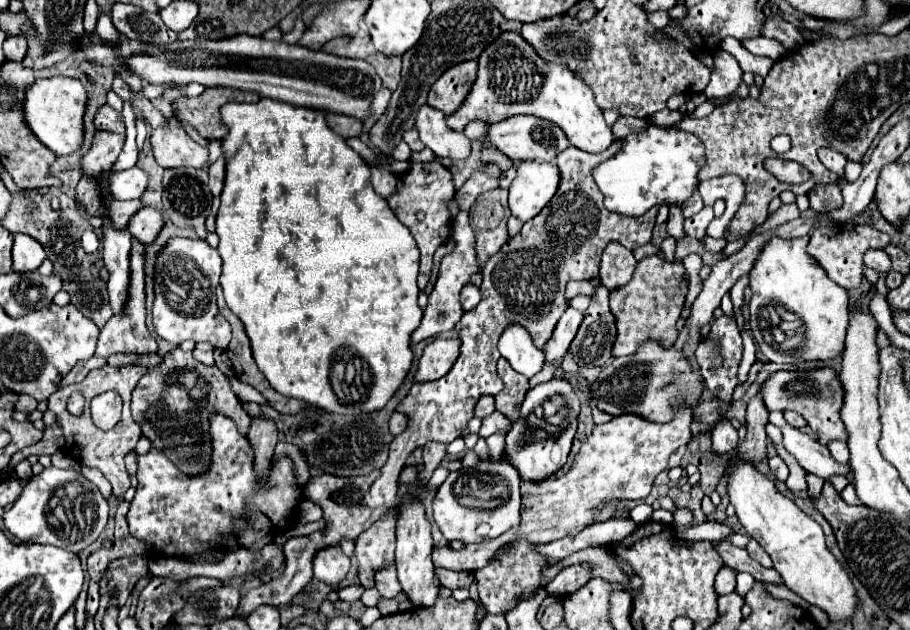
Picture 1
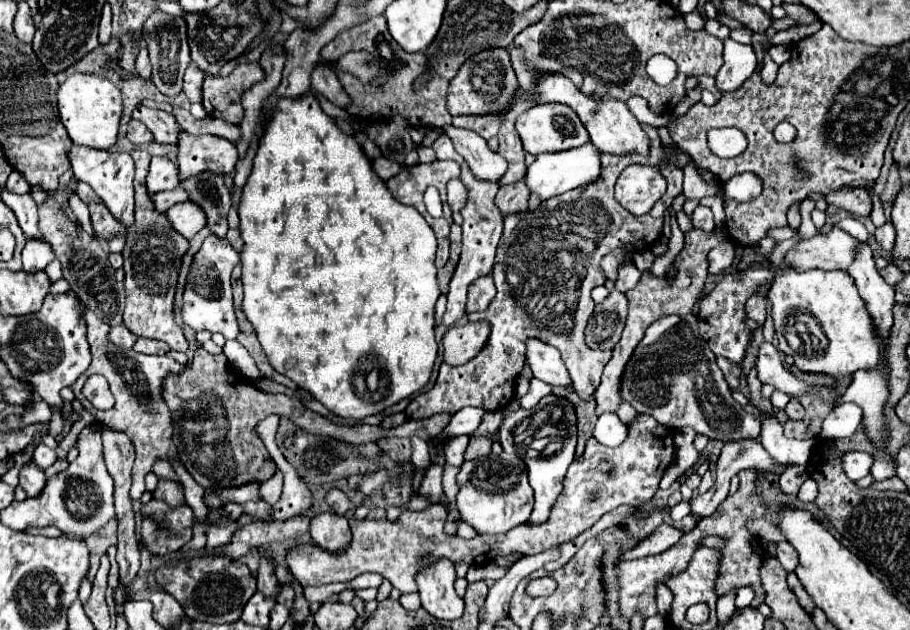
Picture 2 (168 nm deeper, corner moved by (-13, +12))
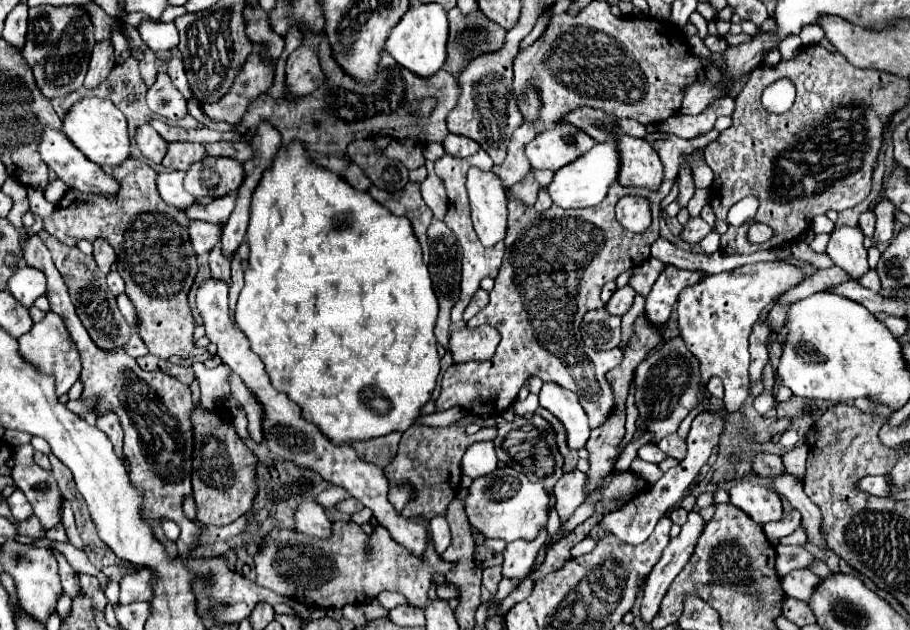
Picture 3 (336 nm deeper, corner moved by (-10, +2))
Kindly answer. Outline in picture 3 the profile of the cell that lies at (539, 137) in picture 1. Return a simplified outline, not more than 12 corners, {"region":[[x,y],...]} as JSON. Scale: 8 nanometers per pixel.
{"region":[[575,125],[541,131],[525,153],[533,169],[557,171],[595,141]]}

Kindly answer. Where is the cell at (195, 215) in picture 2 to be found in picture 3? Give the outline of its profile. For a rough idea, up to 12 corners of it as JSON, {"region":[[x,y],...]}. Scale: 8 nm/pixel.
{"region":[[207,221],[189,223],[195,253],[207,253],[217,243],[221,227]]}

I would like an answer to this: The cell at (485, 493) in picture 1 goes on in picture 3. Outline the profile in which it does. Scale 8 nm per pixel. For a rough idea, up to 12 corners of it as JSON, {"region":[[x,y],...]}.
{"region":[[511,467],[473,479],[469,523],[491,539],[535,539],[547,493]]}

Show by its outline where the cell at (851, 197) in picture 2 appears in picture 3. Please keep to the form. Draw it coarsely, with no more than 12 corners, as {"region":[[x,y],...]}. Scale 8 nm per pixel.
{"region":[[863,213],[859,227],[865,237],[873,237],[875,213]]}

